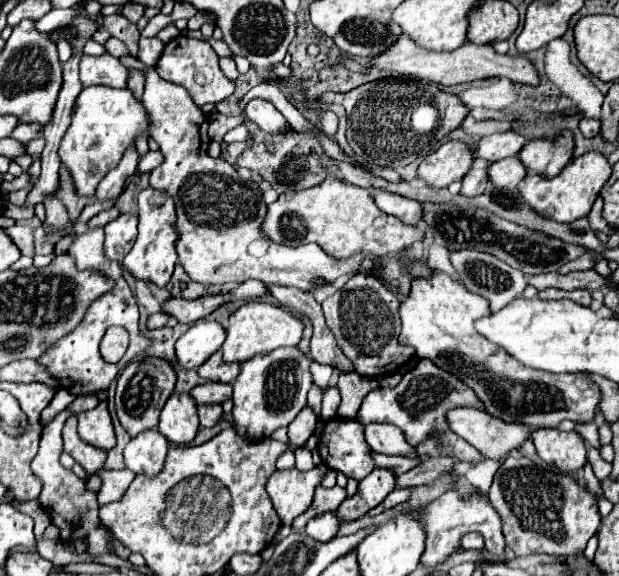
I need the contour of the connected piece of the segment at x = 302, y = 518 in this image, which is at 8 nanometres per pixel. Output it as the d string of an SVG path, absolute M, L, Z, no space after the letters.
M321 484L316 487L316 493L314 493L314 501L312 505L302 513L298 515L294 521L292 521L292 529L294 531L302 531L306 527L306 523L320 515L320 513L326 513L326 511L336 511L340 507L340 503L346 499L346 489L342 487L332 487L332 489L326 489Z

